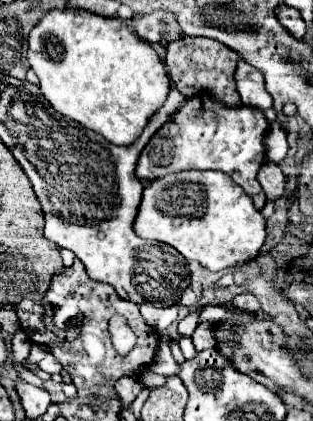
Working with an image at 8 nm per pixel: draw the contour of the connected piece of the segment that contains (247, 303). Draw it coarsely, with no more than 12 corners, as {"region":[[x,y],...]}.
{"region":[[252,293],[232,299],[232,305],[242,311],[260,311],[258,299]]}

